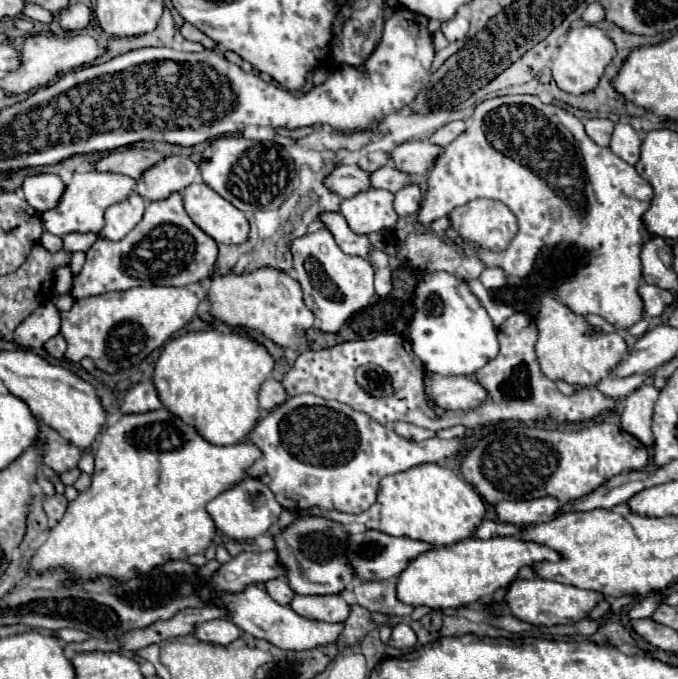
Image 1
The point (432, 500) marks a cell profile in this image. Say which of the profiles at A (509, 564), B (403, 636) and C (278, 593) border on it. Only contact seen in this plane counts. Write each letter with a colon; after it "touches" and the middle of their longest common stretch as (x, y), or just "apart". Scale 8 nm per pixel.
A: touches (452, 543)
B: apart
C: apart

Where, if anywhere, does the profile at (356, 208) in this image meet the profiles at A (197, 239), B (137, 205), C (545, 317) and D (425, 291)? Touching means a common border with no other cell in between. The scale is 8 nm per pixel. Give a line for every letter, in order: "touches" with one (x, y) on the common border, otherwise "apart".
A: apart
B: apart
C: apart
D: apart

